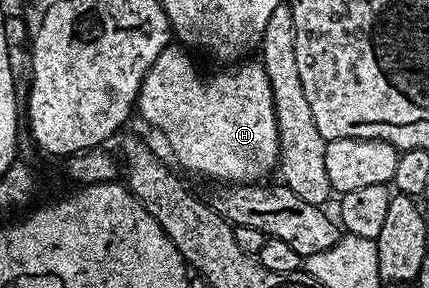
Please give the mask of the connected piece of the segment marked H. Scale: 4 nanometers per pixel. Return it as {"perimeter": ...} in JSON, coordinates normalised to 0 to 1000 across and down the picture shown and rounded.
{"perimeter":[[[399,156],[385,163],[373,184],[373,198],[364,198],[364,212],[354,212],[354,226],[345,240],[345,253],[331,285],[331,306],[322,326],[317,361],[319,396],[331,396],[331,413],[340,427],[352,427],[364,451],[378,455],[382,479],[396,493],[396,524],[415,549],[415,566],[434,594],[445,594],[452,608],[473,608],[480,622],[517,622],[527,642],[592,642],[618,615],[627,594],[636,597],[648,573],[648,438],[643,434],[643,365],[634,351],[634,295],[625,285],[625,253],[611,236],[608,215],[564,212],[538,247],[508,247],[501,260],[462,260],[462,247],[452,236],[452,219],[434,191],[436,181],[422,160]]]}

